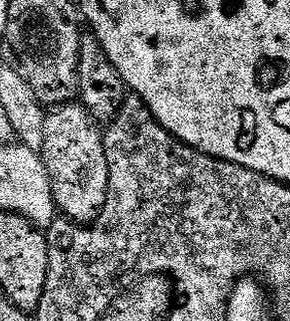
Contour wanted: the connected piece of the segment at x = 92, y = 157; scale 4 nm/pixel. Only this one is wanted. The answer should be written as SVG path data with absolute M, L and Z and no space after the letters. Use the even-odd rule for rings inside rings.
M72 102L52 111L45 120L42 137L47 142L46 159L53 177L56 205L74 223L91 224L104 211L107 198L112 195L111 161L105 132L98 128L90 112L80 103Z

